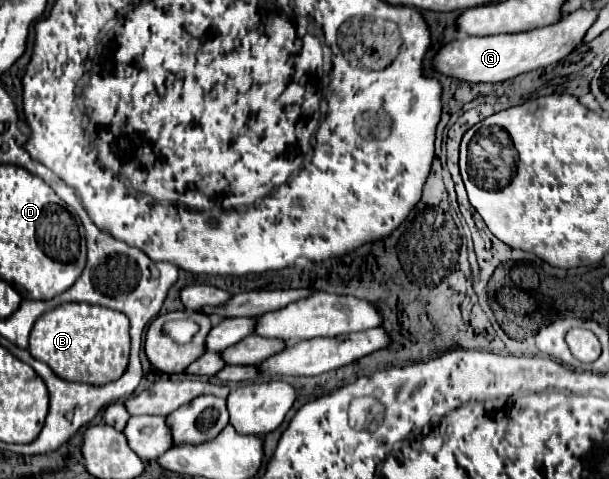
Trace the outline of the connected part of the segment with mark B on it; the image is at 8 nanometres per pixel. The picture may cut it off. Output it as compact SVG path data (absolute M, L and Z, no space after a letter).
M63 303L37 319L29 337L29 351L61 379L99 387L117 381L127 369L129 341L129 319L123 313L87 303Z

